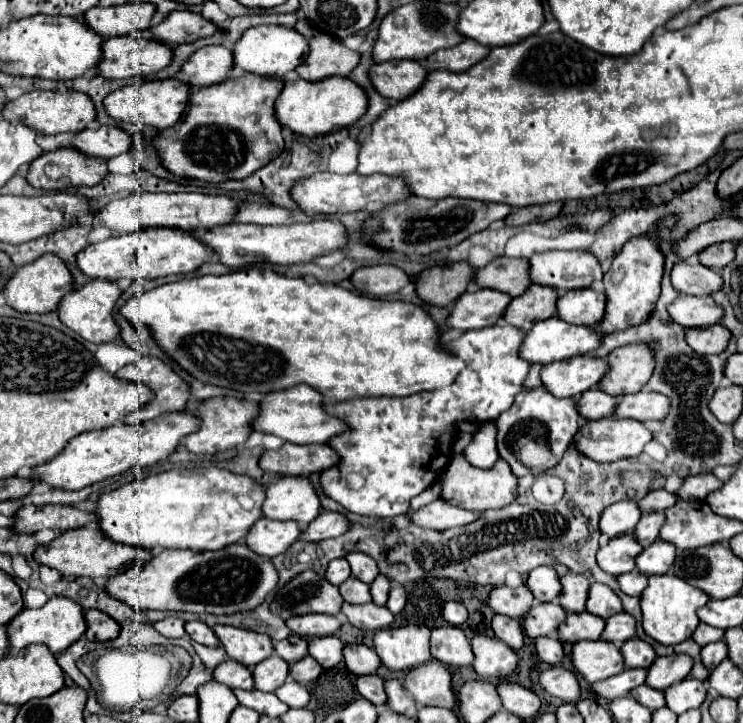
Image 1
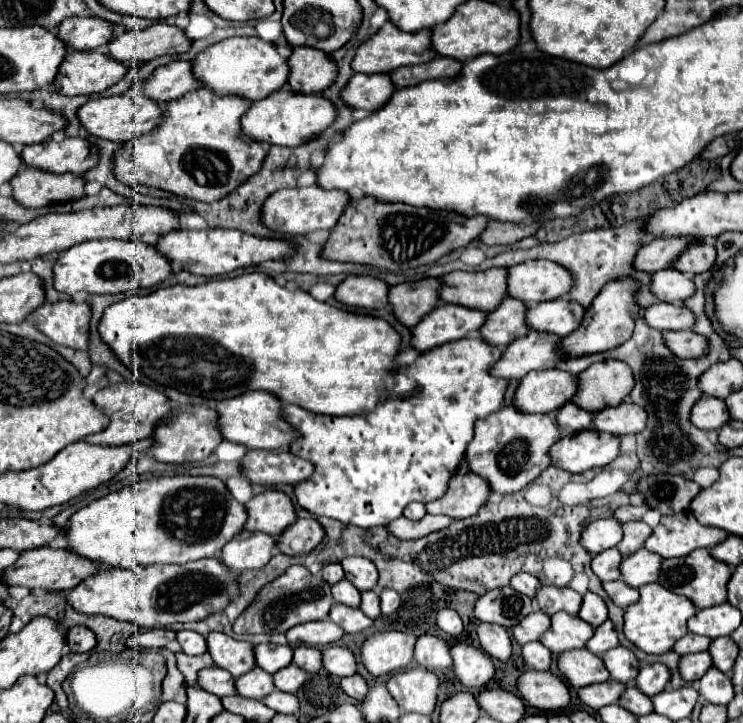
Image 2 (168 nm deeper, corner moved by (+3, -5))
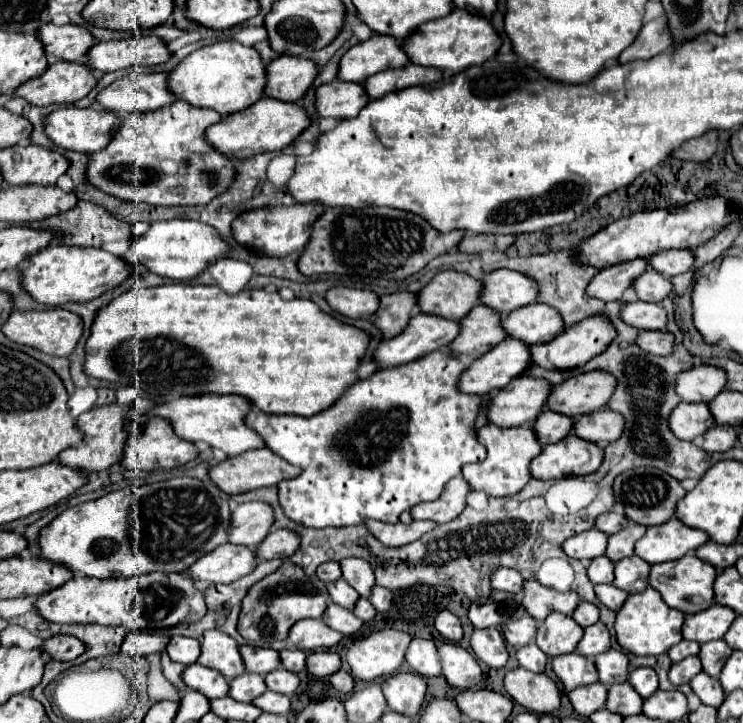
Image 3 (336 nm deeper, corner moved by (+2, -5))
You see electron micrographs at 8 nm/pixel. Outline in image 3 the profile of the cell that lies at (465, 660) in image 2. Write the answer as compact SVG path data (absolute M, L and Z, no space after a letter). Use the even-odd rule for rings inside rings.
M443 642L437 646L437 652L441 660L441 672L449 686L467 690L481 680L481 666L477 658L463 650L459 644Z

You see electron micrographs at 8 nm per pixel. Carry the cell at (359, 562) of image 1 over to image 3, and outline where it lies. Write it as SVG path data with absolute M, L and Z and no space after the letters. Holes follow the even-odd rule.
M343 558L341 562L341 572L343 578L361 594L361 596L369 596L371 586L375 584L375 576L371 570L371 564L363 558Z

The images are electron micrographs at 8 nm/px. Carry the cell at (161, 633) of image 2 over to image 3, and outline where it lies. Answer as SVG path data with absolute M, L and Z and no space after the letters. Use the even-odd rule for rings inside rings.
M129 632L123 640L121 652L133 656L133 658L145 658L149 654L159 654L165 650L169 642L167 634L153 634L153 632Z

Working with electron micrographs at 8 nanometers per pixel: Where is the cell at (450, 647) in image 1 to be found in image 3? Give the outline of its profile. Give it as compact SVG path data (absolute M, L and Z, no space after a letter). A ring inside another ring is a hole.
M413 638L405 652L405 662L419 676L425 676L425 678L439 676L441 670L439 670L439 658L437 658L435 650L437 650L437 646L433 644L433 640Z

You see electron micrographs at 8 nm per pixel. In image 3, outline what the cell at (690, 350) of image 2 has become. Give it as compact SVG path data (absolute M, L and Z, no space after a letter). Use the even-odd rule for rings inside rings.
M641 330L635 344L649 354L657 356L669 356L673 352L673 334L669 332L653 332L653 330Z

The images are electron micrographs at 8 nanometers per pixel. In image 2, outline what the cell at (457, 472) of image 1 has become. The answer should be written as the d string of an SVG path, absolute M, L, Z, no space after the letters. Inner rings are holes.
M454 474L442 498L426 504L430 514L446 514L452 518L474 516L490 498L490 484L480 474Z

